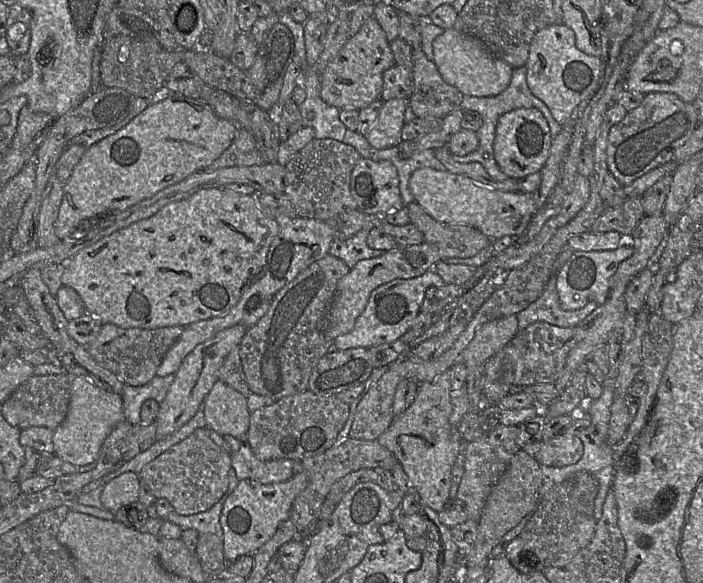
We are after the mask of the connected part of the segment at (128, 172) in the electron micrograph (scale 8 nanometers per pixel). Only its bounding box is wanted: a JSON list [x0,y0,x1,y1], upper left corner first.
[55,95,237,240]

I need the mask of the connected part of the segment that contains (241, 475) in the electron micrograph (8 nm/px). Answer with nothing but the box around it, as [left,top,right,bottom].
[231,435,302,484]

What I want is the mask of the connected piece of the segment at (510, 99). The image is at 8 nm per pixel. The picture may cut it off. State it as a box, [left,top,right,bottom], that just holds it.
[453,65,551,181]

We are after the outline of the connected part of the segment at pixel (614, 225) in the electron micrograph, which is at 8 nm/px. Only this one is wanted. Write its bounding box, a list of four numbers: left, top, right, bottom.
[591,197,645,235]

